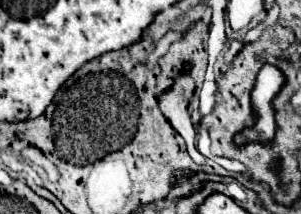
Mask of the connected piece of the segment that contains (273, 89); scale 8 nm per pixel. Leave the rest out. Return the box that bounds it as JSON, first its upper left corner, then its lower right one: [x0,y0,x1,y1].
[251,66,285,132]

